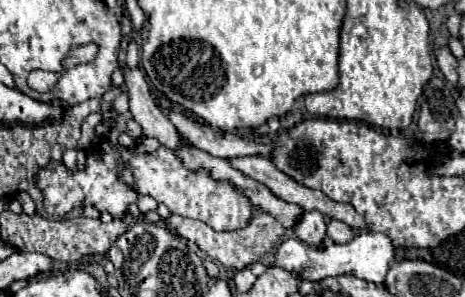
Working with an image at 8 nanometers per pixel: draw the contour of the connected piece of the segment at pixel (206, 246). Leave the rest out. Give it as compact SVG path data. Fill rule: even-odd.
M262 212L254 214L246 228L240 228L240 230L234 230L234 232L216 232L200 220L190 220L190 218L176 216L176 214L170 216L168 224L178 232L178 236L194 242L204 254L208 254L214 260L220 260L224 266L230 266L234 270L242 270L244 266L260 260L266 252L274 250L280 244L280 238L284 234L284 226L274 216L262 214Z

